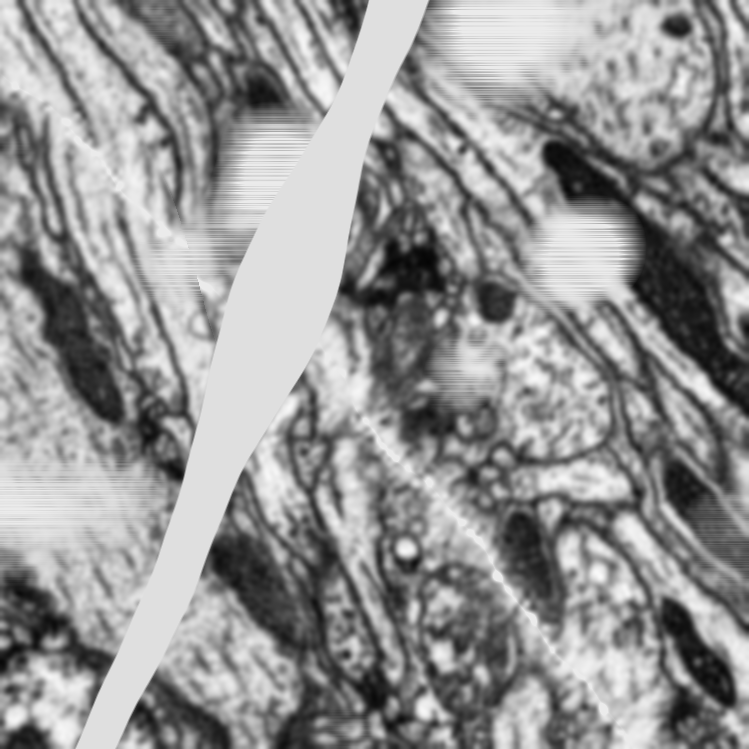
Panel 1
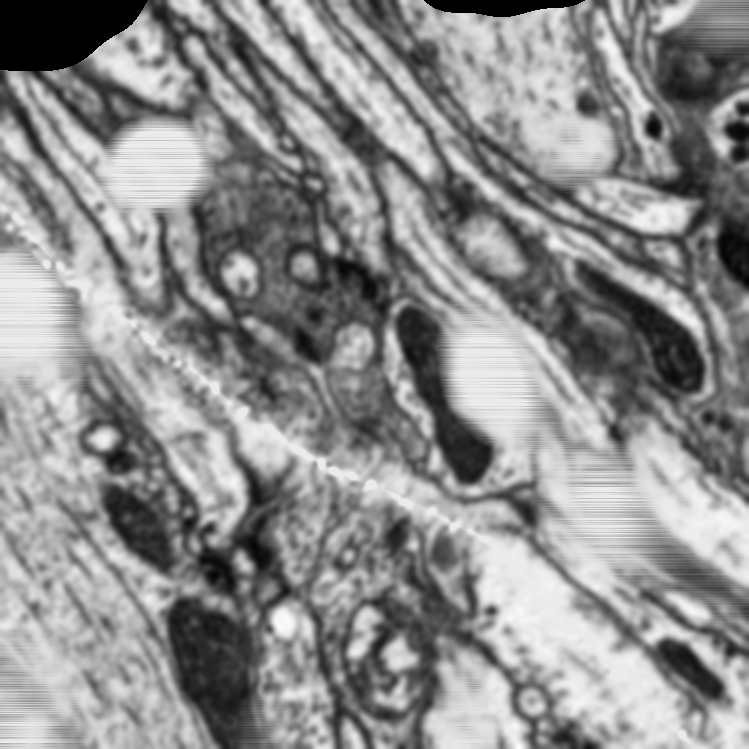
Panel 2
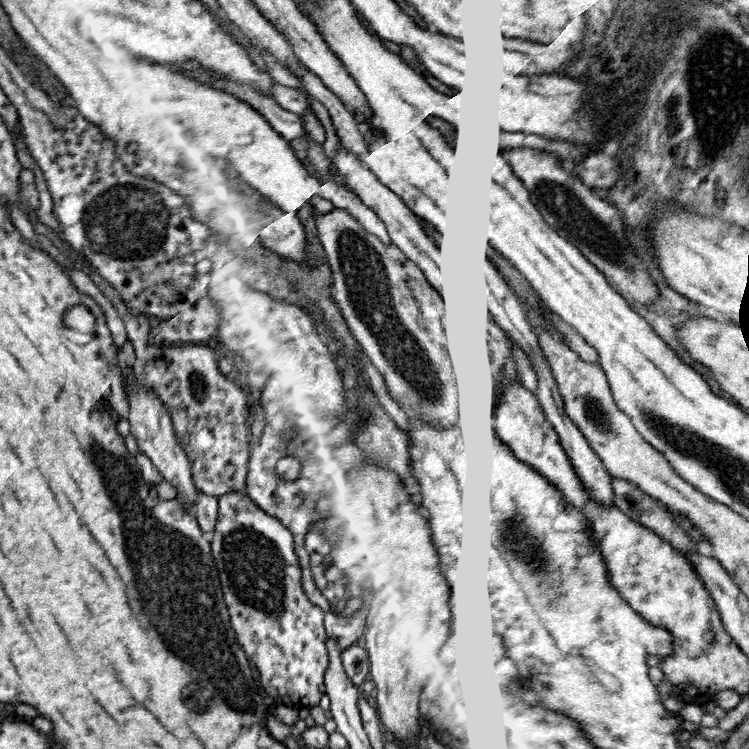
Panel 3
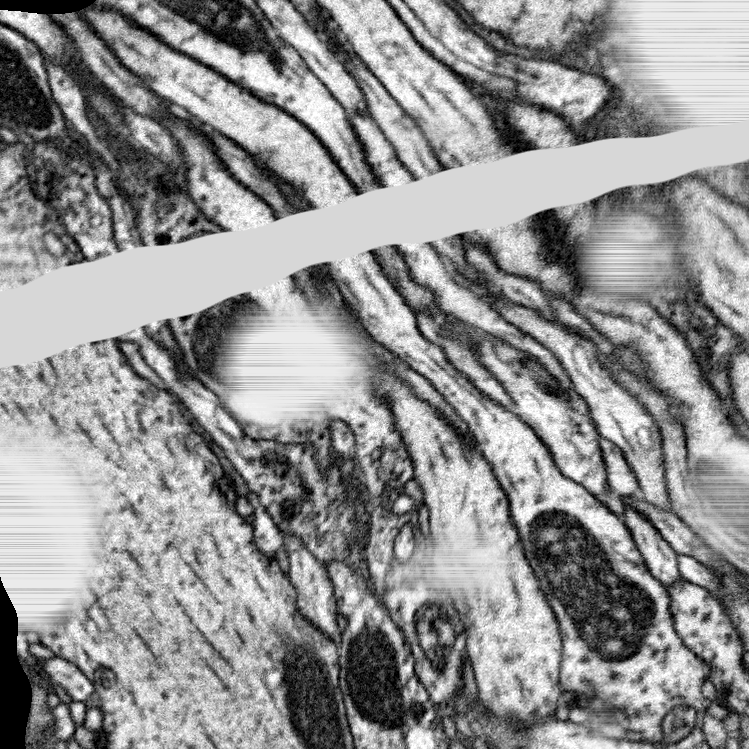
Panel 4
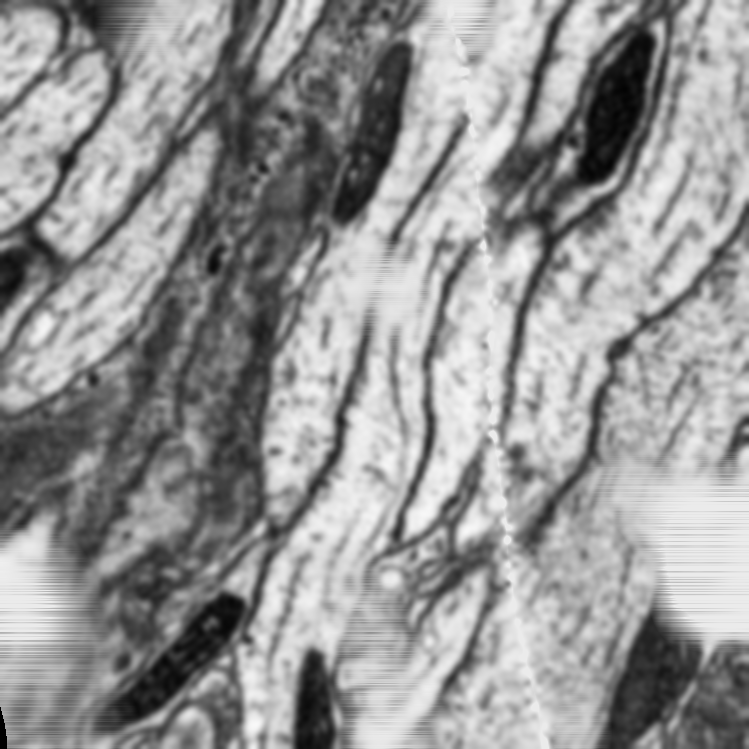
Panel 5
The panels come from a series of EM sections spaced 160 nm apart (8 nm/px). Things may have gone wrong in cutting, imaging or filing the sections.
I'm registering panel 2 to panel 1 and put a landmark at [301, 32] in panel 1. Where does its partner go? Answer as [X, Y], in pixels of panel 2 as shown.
[252, 66]

